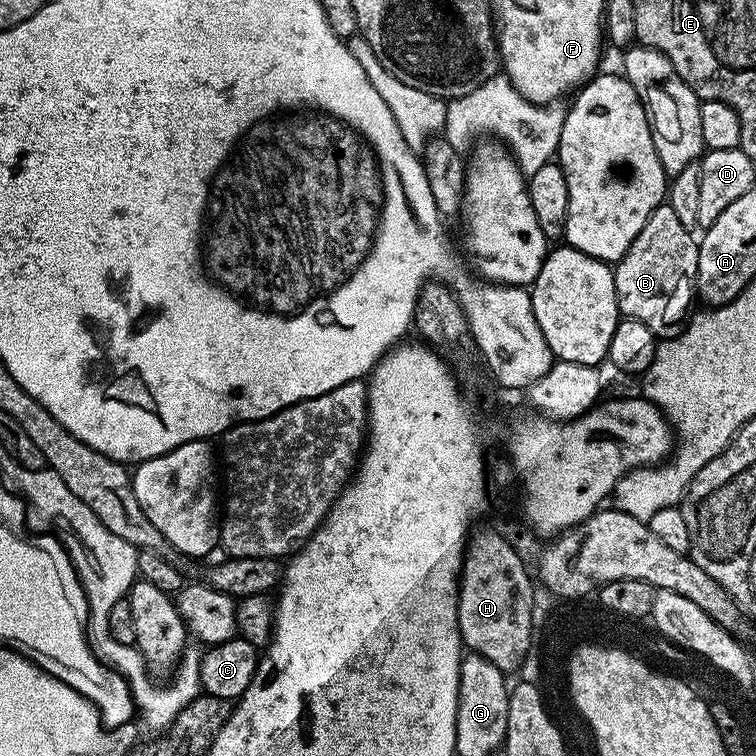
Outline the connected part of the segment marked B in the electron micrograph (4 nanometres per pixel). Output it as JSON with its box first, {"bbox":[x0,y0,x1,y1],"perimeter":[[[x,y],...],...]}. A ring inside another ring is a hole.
{"bbox":[614,202,700,338],"perimeter":[[[667,202],[659,204],[650,214],[646,226],[642,226],[638,238],[630,242],[630,250],[626,250],[621,260],[615,261],[614,286],[621,317],[646,322],[646,326],[650,326],[650,330],[657,338],[678,335],[682,330],[682,325],[689,319],[688,307],[692,304],[692,296],[694,300],[697,295],[696,275],[698,274],[698,250],[700,249],[697,237],[695,235],[692,237],[692,235],[689,228],[682,226],[678,214],[674,214],[674,210]]]}

